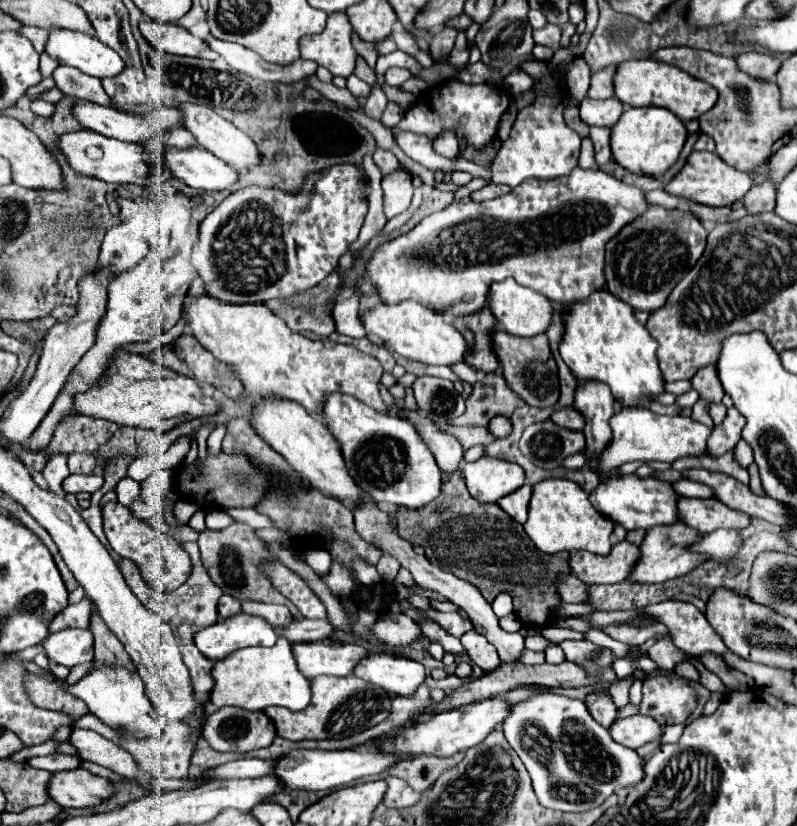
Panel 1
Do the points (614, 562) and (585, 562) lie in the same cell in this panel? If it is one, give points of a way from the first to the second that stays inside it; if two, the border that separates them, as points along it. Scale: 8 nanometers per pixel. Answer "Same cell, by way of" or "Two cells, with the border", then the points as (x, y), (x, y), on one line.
Same cell, by way of (601, 565)

